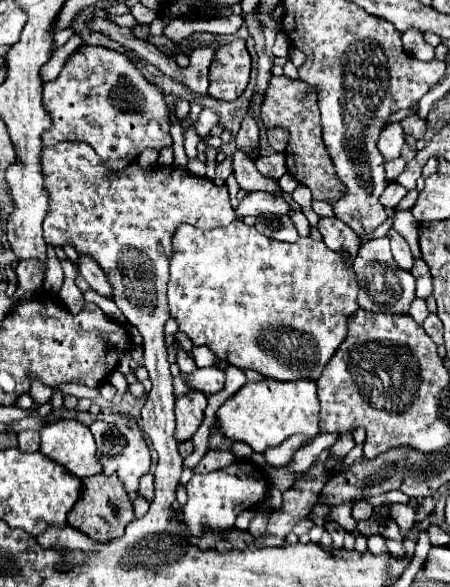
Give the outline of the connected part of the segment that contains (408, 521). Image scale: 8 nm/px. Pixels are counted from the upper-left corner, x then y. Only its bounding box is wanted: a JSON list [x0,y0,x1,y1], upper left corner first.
[389,505,415,537]

